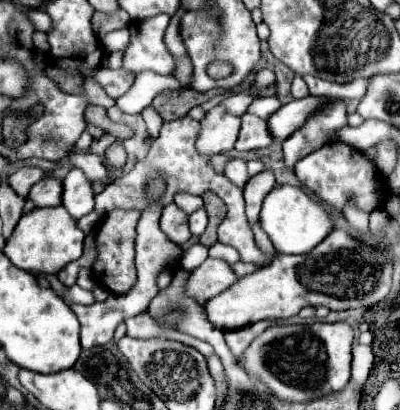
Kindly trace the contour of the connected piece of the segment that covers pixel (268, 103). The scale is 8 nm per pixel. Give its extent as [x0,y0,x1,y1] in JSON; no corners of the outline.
[248,97,282,119]

